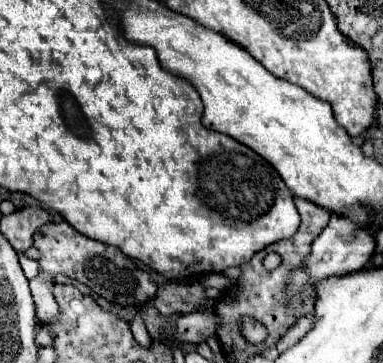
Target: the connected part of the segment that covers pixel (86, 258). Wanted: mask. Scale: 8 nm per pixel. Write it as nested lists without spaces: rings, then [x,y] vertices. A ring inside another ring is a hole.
[[[67,222],[43,224],[35,232],[33,240],[35,240],[35,246],[41,250],[41,260],[39,260],[41,274],[35,280],[29,280],[29,286],[31,286],[33,300],[35,300],[37,318],[41,322],[53,322],[59,316],[59,306],[51,294],[51,286],[55,284],[53,276],[57,276],[57,274],[63,274],[77,282],[83,282],[101,298],[121,304],[121,306],[145,304],[147,296],[155,296],[155,292],[157,292],[157,286],[151,282],[147,272],[139,270],[135,264],[125,264],[125,254],[119,248],[95,242],[95,240],[79,234]],[[85,270],[87,270],[87,276],[85,276]]]

